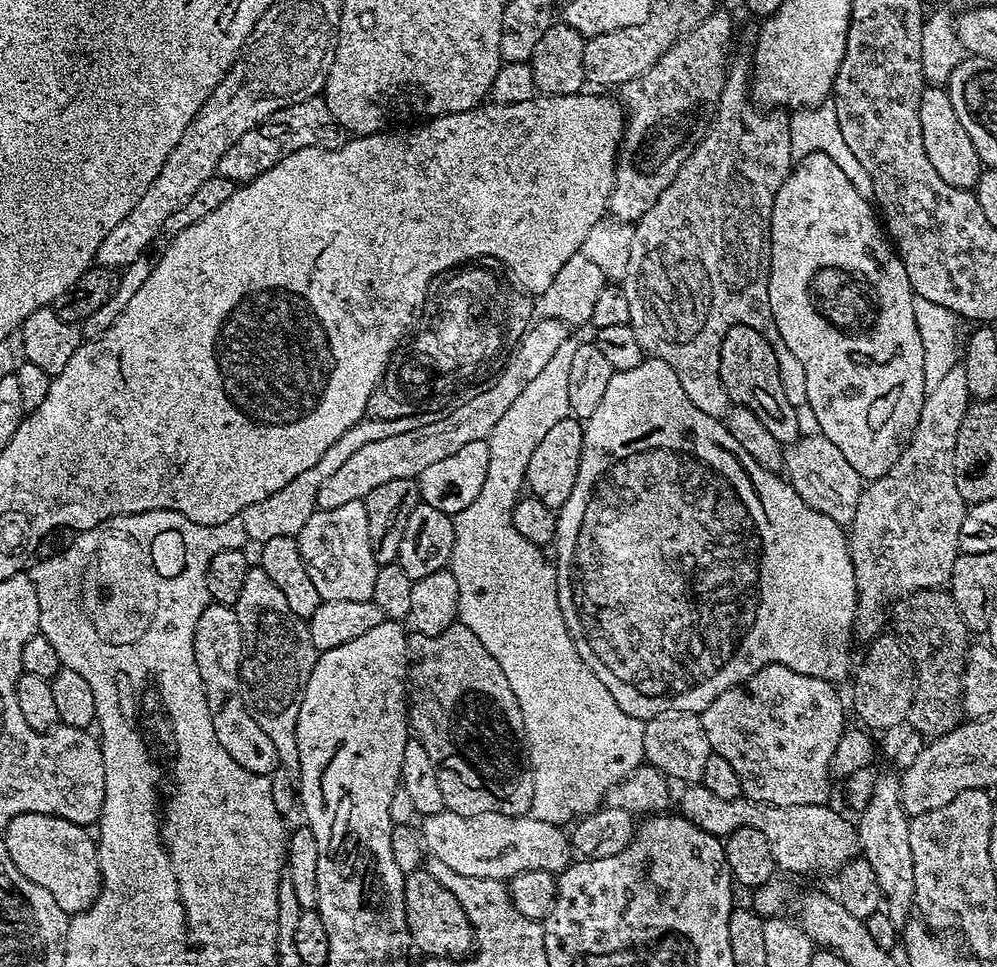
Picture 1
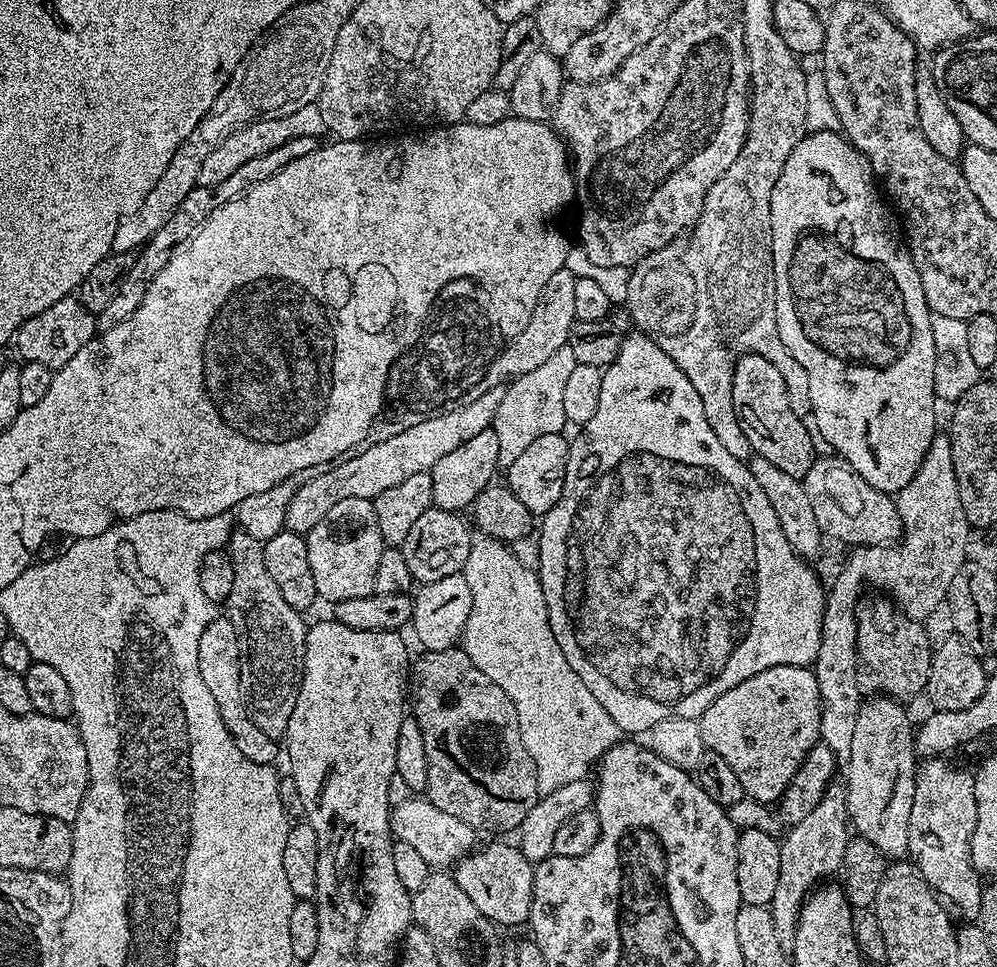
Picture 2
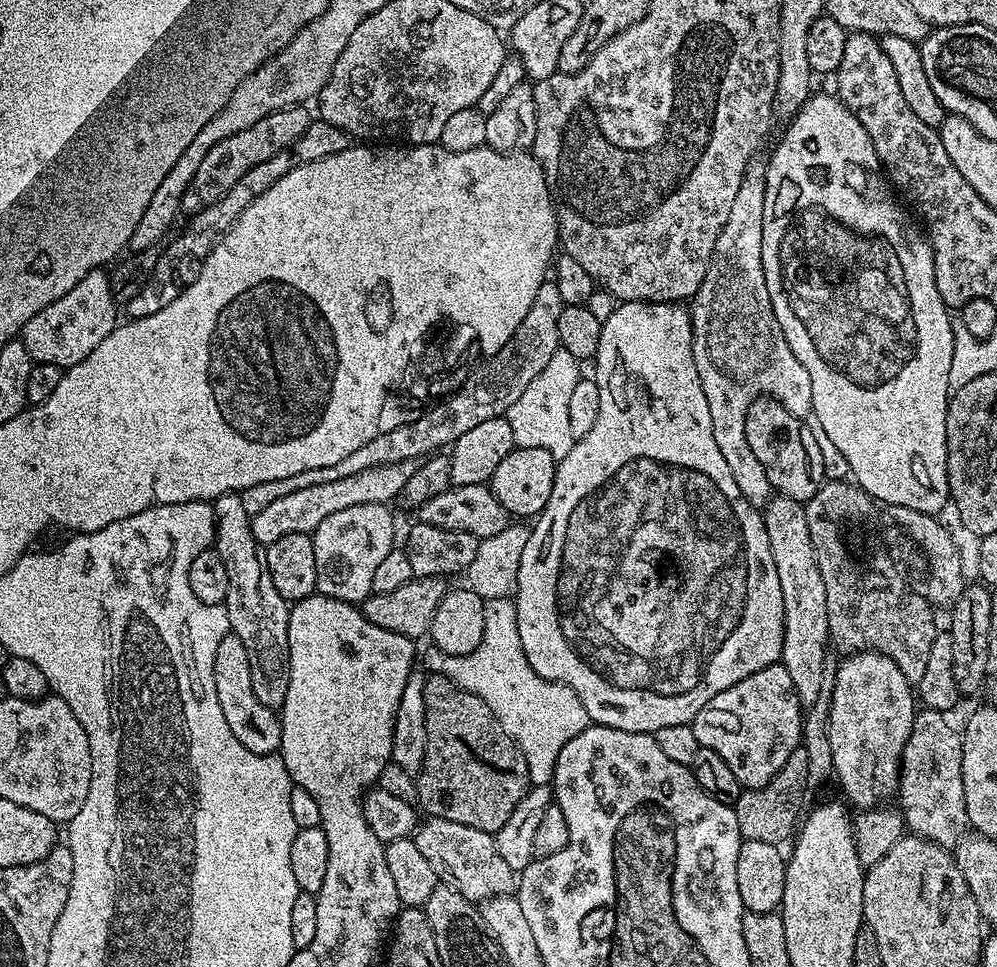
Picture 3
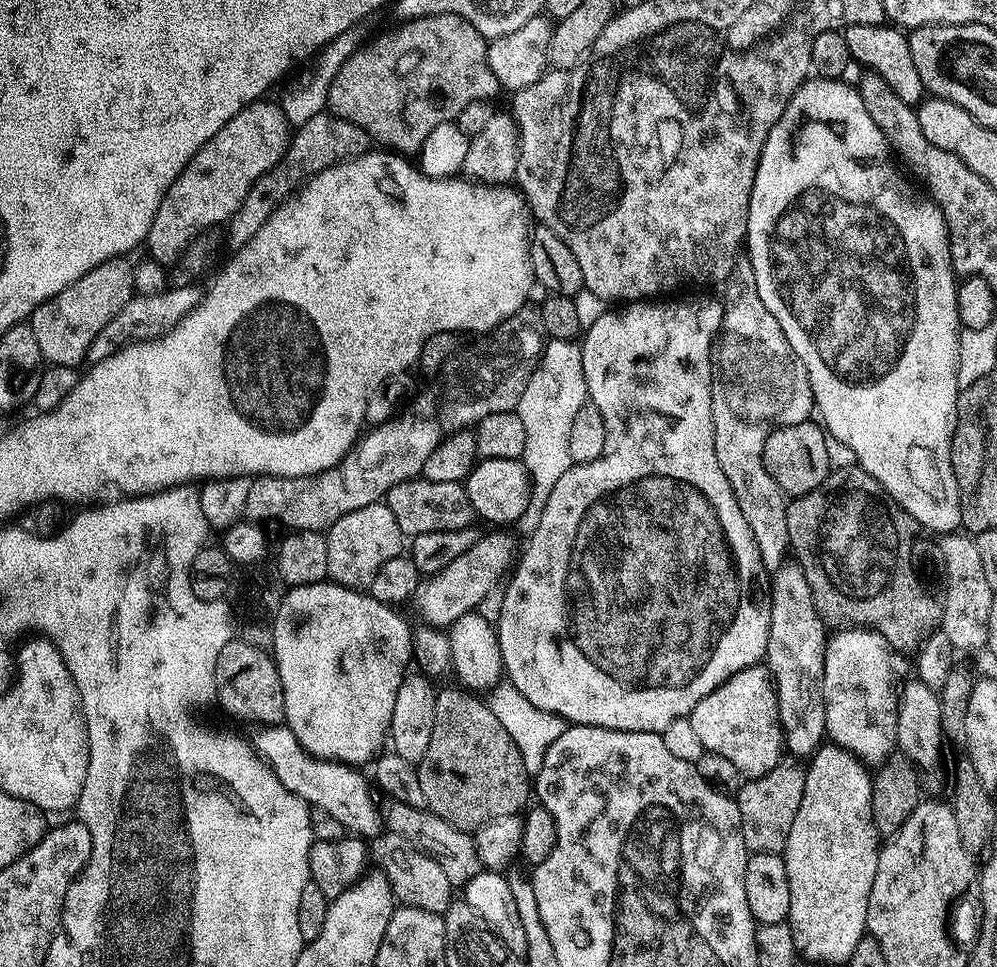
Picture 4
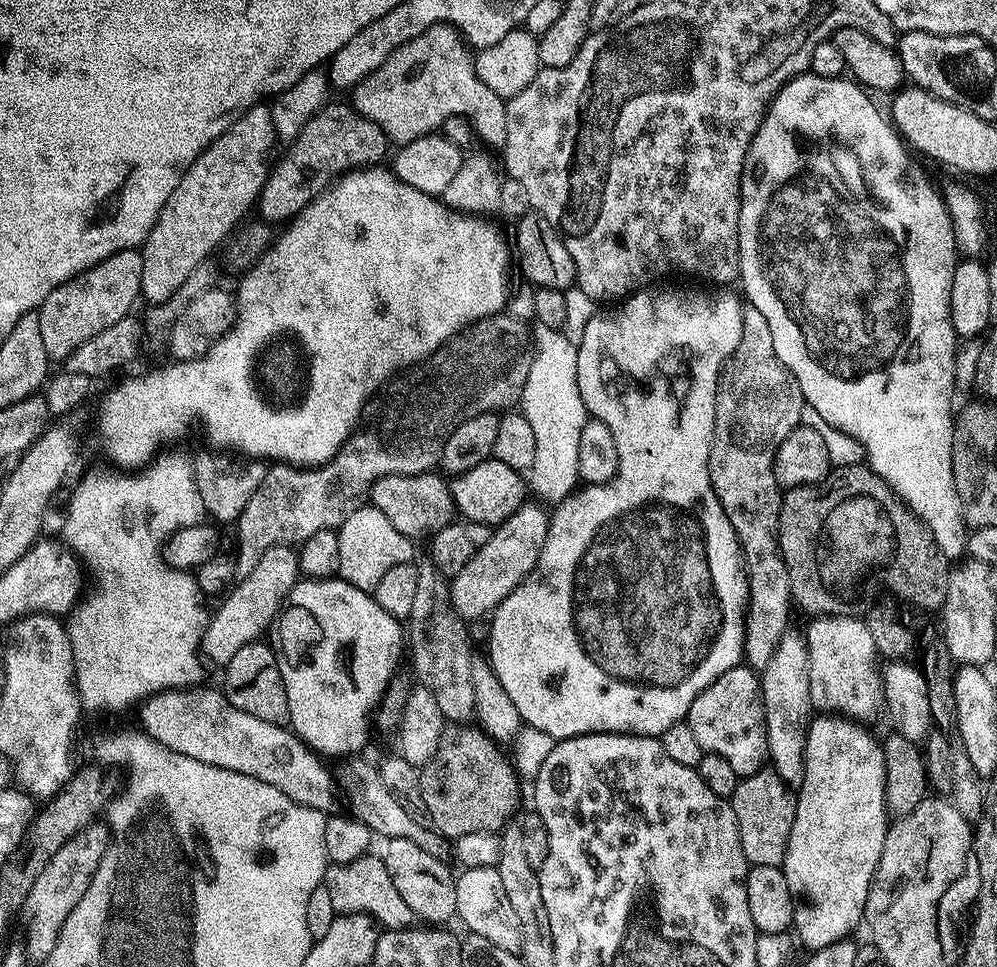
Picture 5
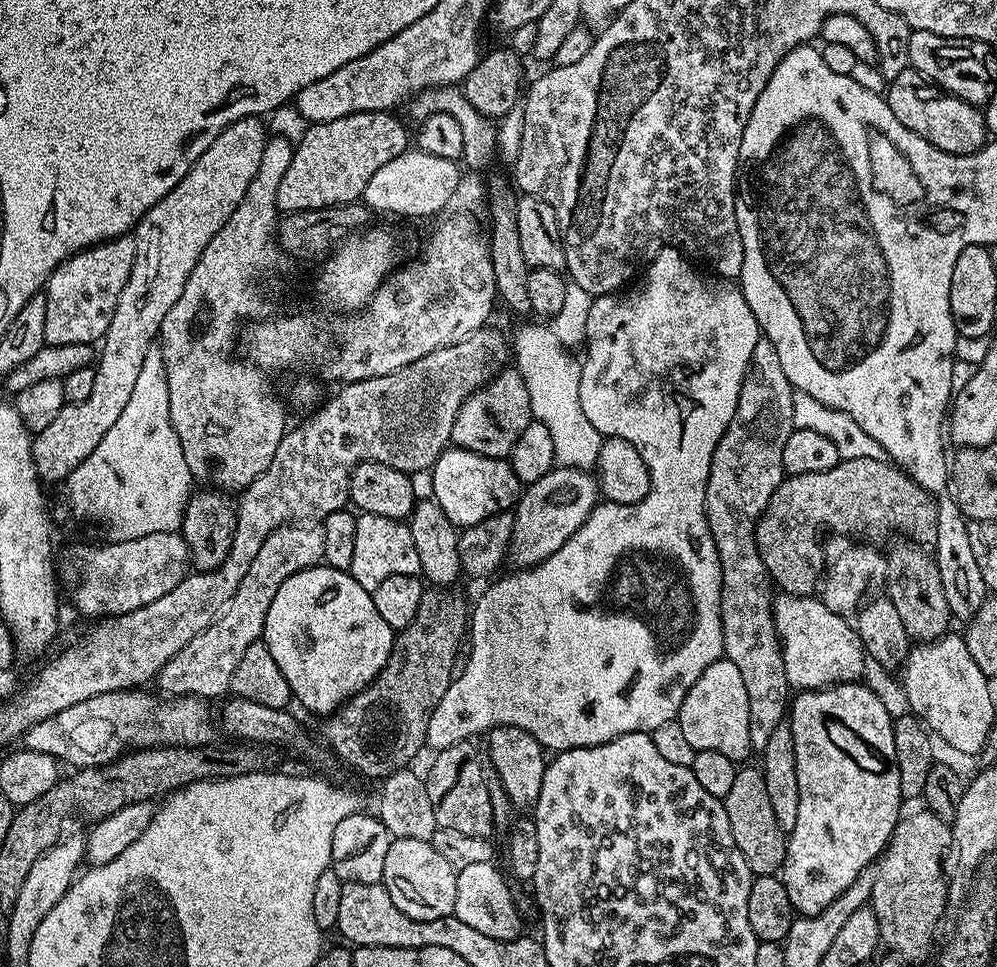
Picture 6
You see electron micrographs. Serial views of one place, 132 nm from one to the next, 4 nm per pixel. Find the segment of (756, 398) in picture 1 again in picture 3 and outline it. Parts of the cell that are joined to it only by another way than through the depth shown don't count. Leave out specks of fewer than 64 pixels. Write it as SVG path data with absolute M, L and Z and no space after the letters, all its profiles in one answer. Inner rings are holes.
M770 396L753 400L744 419L744 437L754 450L754 458L762 462L766 478L779 495L789 496L801 502L814 498L825 479L822 450L814 442L814 434L801 417L792 416L786 406Z

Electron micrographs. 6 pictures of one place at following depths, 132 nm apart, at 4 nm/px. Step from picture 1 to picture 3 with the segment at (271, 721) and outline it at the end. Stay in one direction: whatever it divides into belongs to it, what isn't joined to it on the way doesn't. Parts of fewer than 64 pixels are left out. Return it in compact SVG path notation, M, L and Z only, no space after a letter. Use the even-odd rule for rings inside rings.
M227 492L214 502L216 509L216 538L214 547L226 562L228 593L224 608L230 618L231 635L237 636L246 646L250 657L250 678L254 682L254 694L267 708L277 710L286 702L286 690L290 686L290 642L288 641L289 601L274 590L270 570L266 566L265 545L254 538L252 517L246 514L238 492Z

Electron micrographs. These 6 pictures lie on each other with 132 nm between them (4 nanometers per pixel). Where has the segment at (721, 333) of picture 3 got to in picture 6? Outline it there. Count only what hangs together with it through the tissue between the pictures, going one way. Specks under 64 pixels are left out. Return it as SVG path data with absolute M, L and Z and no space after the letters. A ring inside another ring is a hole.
M761 338L754 346L752 361L748 364L747 374L744 375L734 418L730 418L714 450L704 503L704 509L708 511L708 525L720 559L720 617L724 656L730 662L734 662L734 666L738 666L738 671L742 673L746 698L750 698L750 742L756 750L764 749L766 742L770 742L770 734L774 734L790 706L790 685L784 669L784 653L780 635L776 632L776 618L772 615L774 585L758 554L756 521L766 510L774 490L784 481L786 475L782 466L782 446L786 446L786 438L790 438L794 431L793 391L791 382L786 378L786 370L782 370L782 362L778 362L778 350L774 350L767 338Z

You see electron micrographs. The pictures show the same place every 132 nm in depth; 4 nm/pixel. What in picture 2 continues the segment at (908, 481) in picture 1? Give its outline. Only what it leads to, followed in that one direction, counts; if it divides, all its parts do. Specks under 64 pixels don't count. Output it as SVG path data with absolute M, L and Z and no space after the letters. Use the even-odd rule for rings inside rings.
M937 434L933 438L914 478L910 478L902 491L895 493L894 499L900 515L902 539L891 546L853 547L844 569L826 592L814 671L820 695L820 740L830 746L840 766L847 765L850 758L850 742L854 742L854 726L858 723L862 703L856 669L856 621L864 587L870 584L882 588L911 620L924 622L939 604L941 607L947 601L955 574L970 556L970 525L962 510L962 498L958 498L951 435Z

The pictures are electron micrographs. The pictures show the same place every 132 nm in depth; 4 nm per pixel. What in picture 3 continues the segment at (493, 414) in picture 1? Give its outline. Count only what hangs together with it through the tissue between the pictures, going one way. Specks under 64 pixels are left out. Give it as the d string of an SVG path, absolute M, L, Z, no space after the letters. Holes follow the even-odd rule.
M415 459L400 460L397 464L391 464L391 462L375 464L374 467L362 470L350 478L338 478L338 482L322 482L318 486L306 486L303 490L294 490L282 498L274 498L274 502L270 502L270 506L266 506L266 510L258 510L258 514L252 517L254 538L258 538L260 544L267 546L278 542L278 538L286 538L286 534L311 534L315 532L318 522L322 522L322 518L330 518L330 514L338 514L338 510L346 510L346 506L354 506L355 504L391 505L392 499L395 496L397 499L403 493L406 481L410 479L410 474L414 474L416 466L417 461Z

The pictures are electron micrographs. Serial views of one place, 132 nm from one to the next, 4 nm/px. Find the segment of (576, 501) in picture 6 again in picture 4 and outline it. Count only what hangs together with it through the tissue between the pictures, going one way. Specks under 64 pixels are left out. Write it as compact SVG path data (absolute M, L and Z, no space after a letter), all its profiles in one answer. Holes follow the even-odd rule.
M492 530L489 536L481 535L474 542L474 546L470 546L466 554L454 558L450 566L434 573L433 576L421 579L410 604L411 607L416 607L417 614L424 619L421 621L427 627L447 630L462 614L477 611L481 607L479 604L491 594L492 587L500 580L500 575L509 571L514 560L512 540L504 532L507 531Z

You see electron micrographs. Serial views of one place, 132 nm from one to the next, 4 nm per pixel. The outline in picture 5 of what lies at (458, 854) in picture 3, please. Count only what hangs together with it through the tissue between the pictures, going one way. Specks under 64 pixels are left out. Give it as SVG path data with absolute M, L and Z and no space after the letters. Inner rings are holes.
M348 758L344 765L338 768L338 788L348 799L348 804L353 808L354 816L367 826L372 834L384 836L388 840L394 838L406 838L414 842L416 846L422 846L426 854L434 854L434 858L447 861L450 856L450 844L445 837L441 836L435 828L427 823L419 824L419 819L414 818L413 813L408 811L390 790L386 790L386 782L382 782L379 767L368 760L356 760L360 758Z

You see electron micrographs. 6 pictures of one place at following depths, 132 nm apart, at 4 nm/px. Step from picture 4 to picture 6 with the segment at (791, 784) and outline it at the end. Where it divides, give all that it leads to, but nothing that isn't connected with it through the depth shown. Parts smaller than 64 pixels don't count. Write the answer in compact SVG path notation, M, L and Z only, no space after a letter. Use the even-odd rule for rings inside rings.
M759 767L744 768L737 771L730 794L723 798L726 818L730 818L730 834L734 834L734 846L742 850L746 866L750 866L753 877L775 876L784 867L788 853L786 834L774 818L774 809L770 806L770 794L766 794L766 782Z

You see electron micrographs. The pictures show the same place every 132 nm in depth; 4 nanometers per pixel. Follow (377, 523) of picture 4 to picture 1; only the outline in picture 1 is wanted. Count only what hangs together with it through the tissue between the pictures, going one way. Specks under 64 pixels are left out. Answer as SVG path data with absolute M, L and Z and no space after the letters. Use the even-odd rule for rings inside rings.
M363 500L346 502L346 506L334 506L332 510L321 508L313 511L306 526L302 526L298 543L302 562L306 562L306 571L310 573L321 600L366 602L372 599L378 566L374 562L374 550L370 550L370 530L366 530L366 506Z

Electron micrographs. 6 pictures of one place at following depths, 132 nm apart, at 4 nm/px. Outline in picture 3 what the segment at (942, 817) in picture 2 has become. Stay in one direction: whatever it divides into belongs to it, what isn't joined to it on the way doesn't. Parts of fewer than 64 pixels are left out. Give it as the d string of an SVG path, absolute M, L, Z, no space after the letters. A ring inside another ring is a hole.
M917 711L900 766L898 804L904 813L905 825L915 835L925 836L952 850L964 839L970 825L966 814L966 790L962 790L964 741L947 718L943 711Z

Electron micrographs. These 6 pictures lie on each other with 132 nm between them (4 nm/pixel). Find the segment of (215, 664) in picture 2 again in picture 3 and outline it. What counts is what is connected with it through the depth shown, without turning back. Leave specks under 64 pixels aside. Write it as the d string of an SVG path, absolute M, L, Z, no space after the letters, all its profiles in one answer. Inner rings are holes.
M229 634L222 638L222 642L218 642L218 654L214 654L214 690L216 701L222 706L222 715L226 717L234 738L238 738L246 750L263 756L279 753L282 726L277 709L267 708L254 694L250 657L246 654L246 646L242 646L237 636Z

